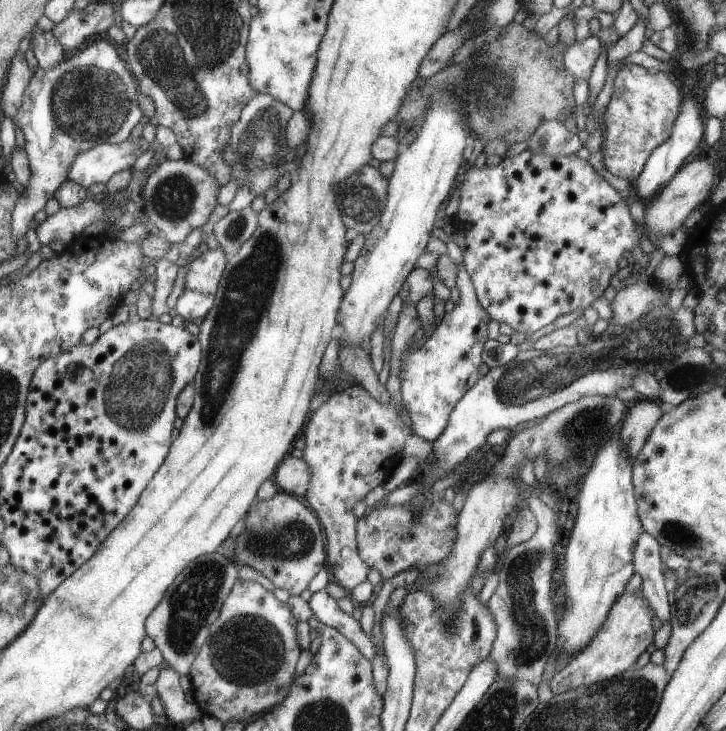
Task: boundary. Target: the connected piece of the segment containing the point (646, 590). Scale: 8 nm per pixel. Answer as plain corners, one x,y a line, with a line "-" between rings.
646,531
639,534
631,554
633,571
641,578
641,596
661,621
670,620
673,613
667,600
669,585
664,573
665,566
659,557
659,542

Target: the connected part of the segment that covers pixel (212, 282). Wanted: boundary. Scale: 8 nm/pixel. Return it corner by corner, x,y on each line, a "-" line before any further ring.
201,248
195,253
195,260
189,262
189,268
184,276
183,289
214,294
221,274
223,273
227,257
219,250

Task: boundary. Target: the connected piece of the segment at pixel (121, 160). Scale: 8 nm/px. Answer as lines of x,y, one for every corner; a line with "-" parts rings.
135,136
119,144
102,143
86,152
79,152
70,165
66,179
83,187
95,183
106,185
115,172
134,167
135,160
142,154
137,148
137,141

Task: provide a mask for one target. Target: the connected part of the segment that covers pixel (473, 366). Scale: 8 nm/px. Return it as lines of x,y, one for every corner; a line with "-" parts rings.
463,266
456,275
459,291
457,303
449,312
444,312
435,330
426,335
426,340
417,346
418,340
409,340
399,356
399,379
402,406
411,419
412,433
433,442
446,427
449,413
465,392
476,384
477,368
481,362
481,346
487,340
485,328
489,316
475,295
473,284

